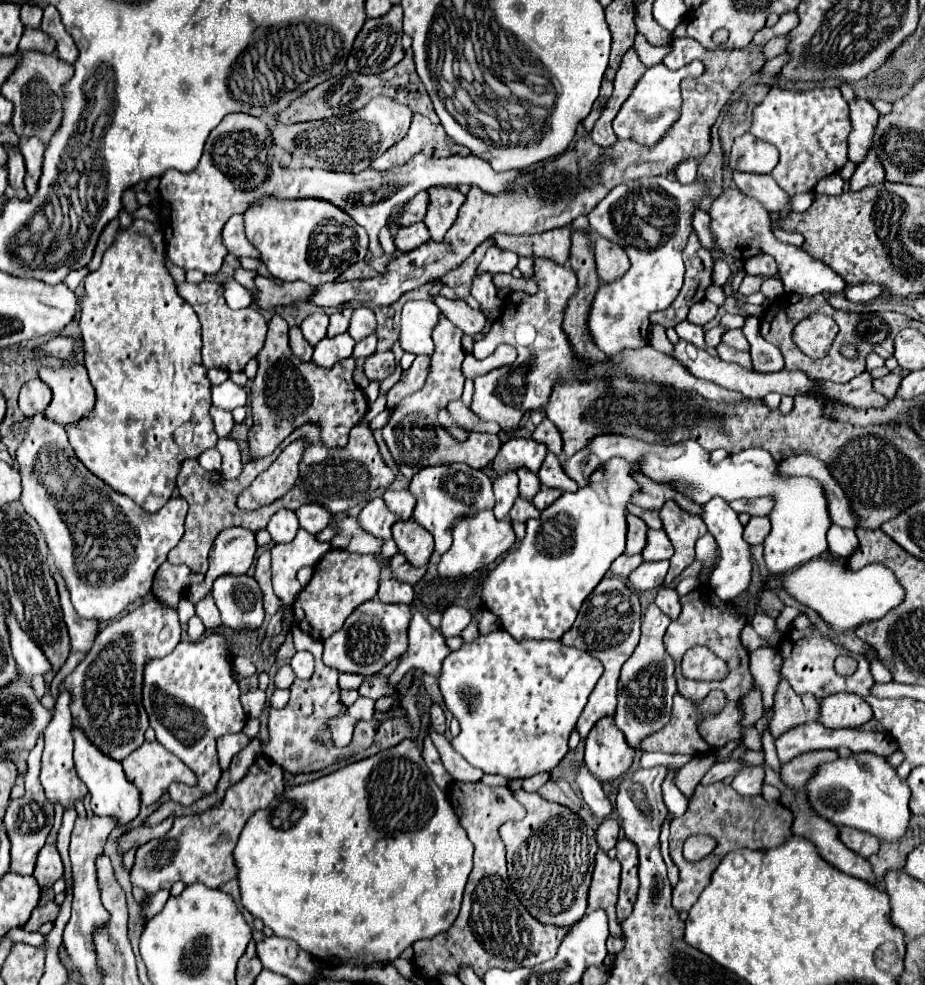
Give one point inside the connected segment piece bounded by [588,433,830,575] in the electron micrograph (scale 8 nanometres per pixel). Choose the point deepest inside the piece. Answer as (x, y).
(800, 519)

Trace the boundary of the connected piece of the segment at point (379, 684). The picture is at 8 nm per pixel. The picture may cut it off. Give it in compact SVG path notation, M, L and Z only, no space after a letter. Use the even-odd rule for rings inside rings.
M368 677L362 685L360 685L360 695L362 697L372 697L372 699L380 699L382 695L392 695L396 693L396 687L388 687L388 679L386 677Z

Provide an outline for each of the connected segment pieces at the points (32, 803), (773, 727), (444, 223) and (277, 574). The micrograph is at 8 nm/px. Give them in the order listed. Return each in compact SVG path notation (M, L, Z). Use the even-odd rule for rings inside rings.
M42 735L38 737L34 749L28 753L28 759L26 759L28 761L28 771L24 777L26 779L26 793L20 799L10 801L6 815L4 815L6 835L10 839L10 871L20 873L20 875L32 875L38 851L44 847L46 837L52 829L52 819L54 819L54 807L44 797L44 789L40 787L40 779L38 779L40 755L42 755Z
M782 679L774 695L774 719L770 723L770 735L778 739L792 727L818 721L820 703L814 695L796 695L788 681Z
M432 187L428 189L428 193L430 193L430 207L424 223L430 231L430 239L440 243L440 239L444 239L446 231L454 223L456 209L460 209L466 197L454 187Z
M300 529L292 543L276 543L268 547L268 553L272 557L274 593L284 605L290 607L302 589L296 579L298 569L314 567L330 549L330 541L320 541L306 529Z

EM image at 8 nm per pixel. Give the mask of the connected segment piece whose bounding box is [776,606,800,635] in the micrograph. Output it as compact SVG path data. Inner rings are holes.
M786 606L776 619L776 623L778 623L778 631L780 631L780 635L784 635L786 633L786 627L788 627L788 623L796 617L796 615L800 615L800 611L796 609L796 607L788 607Z

